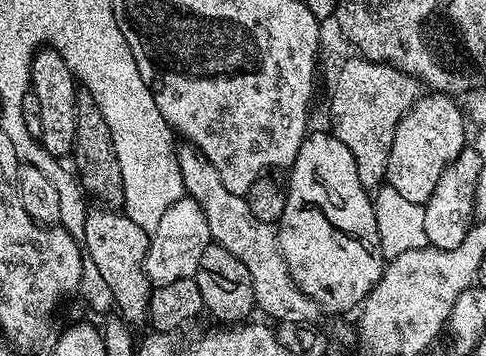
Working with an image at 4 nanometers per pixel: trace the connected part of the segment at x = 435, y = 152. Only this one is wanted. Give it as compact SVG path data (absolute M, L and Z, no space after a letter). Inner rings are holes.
M428 93L423 94L417 102L410 107L408 113L396 125L396 137L392 137L392 153L388 157L388 169L386 170L386 183L396 193L401 195L407 201L416 201L425 204L432 197L432 189L436 189L436 183L446 169L467 146L466 139L466 119L462 116L462 111L458 108L457 98L451 97L446 93Z

